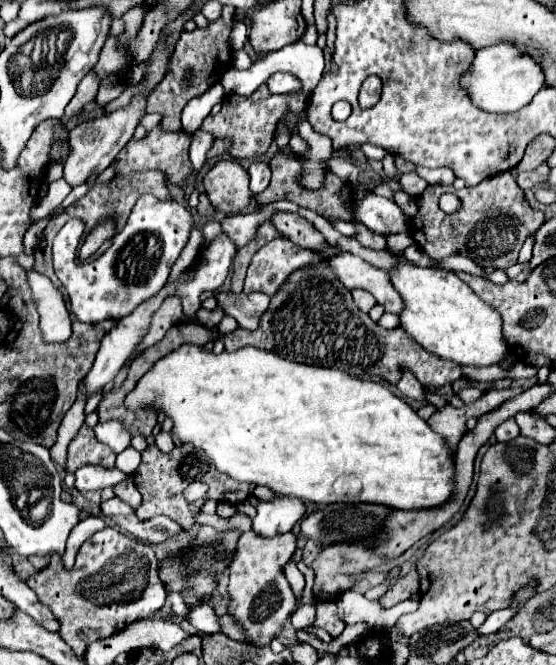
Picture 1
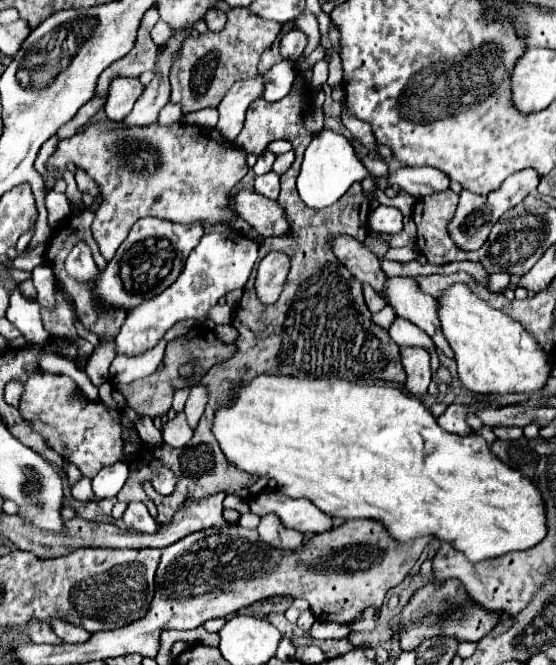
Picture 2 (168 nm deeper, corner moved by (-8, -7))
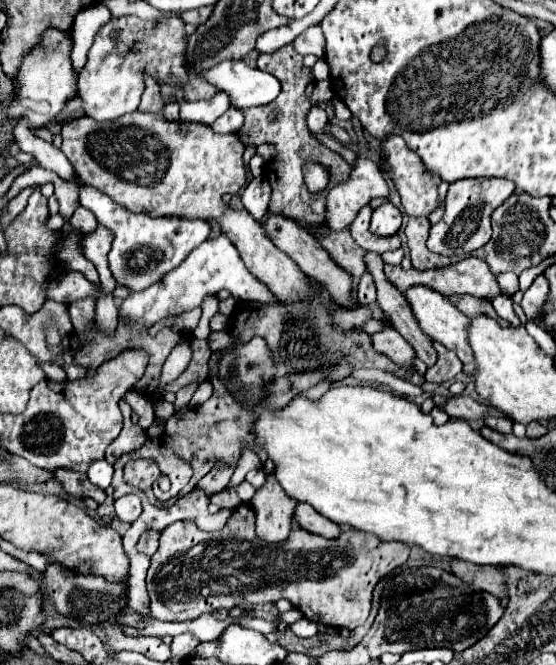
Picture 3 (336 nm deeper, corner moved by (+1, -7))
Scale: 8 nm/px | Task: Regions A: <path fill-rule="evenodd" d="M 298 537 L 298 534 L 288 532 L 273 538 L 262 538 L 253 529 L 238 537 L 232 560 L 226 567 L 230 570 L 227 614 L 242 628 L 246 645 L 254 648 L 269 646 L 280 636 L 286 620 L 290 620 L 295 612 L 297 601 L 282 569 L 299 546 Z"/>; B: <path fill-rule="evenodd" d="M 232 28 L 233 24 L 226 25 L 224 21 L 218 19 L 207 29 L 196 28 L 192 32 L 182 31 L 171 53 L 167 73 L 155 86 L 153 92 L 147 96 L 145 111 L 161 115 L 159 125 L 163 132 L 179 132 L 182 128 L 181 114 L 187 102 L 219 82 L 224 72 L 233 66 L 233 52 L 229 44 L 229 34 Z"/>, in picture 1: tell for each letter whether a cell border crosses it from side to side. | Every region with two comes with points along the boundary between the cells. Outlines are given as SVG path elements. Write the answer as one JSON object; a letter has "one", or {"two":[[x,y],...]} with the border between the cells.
{"A":"one","B":"one"}

